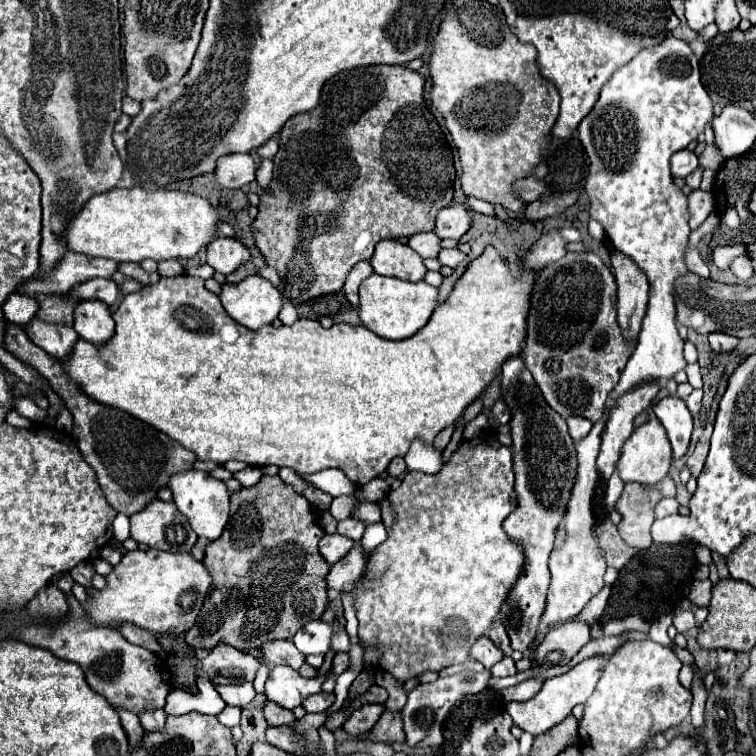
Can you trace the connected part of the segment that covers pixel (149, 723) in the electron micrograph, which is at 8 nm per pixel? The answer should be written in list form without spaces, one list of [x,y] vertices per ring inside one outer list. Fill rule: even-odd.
[[[162,709],[142,711],[138,717],[140,717],[140,723],[146,731],[158,731],[158,729],[162,729],[162,725],[166,721],[166,713]]]

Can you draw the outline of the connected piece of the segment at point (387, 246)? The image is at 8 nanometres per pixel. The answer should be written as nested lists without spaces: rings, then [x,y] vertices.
[[[396,239],[378,241],[370,263],[374,267],[374,273],[390,275],[406,281],[420,281],[428,271],[424,259],[418,257],[414,249],[410,249],[408,245]]]

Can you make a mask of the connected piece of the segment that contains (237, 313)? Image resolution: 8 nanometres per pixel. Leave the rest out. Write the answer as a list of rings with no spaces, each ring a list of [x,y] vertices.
[[[250,275],[240,283],[222,285],[220,299],[226,313],[252,331],[270,325],[282,307],[280,291],[260,275]]]

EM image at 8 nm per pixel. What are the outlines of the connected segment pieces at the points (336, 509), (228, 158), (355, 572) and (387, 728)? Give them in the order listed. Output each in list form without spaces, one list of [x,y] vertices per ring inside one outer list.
[[[344,495],[344,497],[336,497],[330,505],[330,513],[336,521],[342,521],[346,517],[350,517],[350,513],[354,511],[354,505],[356,505],[356,497],[352,495]]]
[[[232,153],[218,159],[216,181],[226,189],[242,189],[256,179],[256,163],[250,153]]]
[[[354,545],[352,551],[338,563],[330,567],[330,573],[326,575],[328,591],[348,591],[348,587],[354,585],[354,581],[360,579],[364,569],[364,553],[360,545]]]
[[[386,709],[376,723],[376,727],[368,733],[368,739],[372,741],[398,741],[404,743],[404,729],[402,729],[402,711],[390,711]]]

